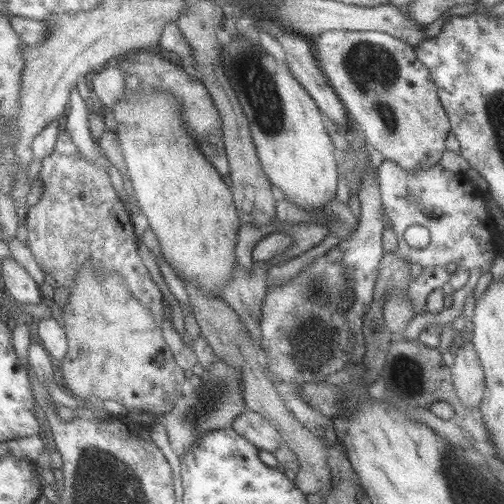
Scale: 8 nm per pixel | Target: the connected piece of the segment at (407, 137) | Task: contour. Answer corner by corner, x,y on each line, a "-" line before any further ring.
341,29
338,32
318,33
311,40
320,69
370,148
378,150
386,159
397,162
400,168
407,171
421,171
440,162
442,153
447,150
445,142
447,134
451,132
450,119
438,98
430,70
416,56
415,47
378,31

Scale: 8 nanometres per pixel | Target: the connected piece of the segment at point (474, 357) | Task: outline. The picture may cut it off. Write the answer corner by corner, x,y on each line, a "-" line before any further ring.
465,342
455,355
452,366
453,387
456,394
461,398
462,406
468,408
478,408
482,402
483,390
485,389
485,372
479,355
476,353
472,342

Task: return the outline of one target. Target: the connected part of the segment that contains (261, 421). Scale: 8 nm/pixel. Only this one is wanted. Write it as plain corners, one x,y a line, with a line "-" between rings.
249,410
232,422
232,428
260,450
274,453
284,443
283,435
276,430
274,424

